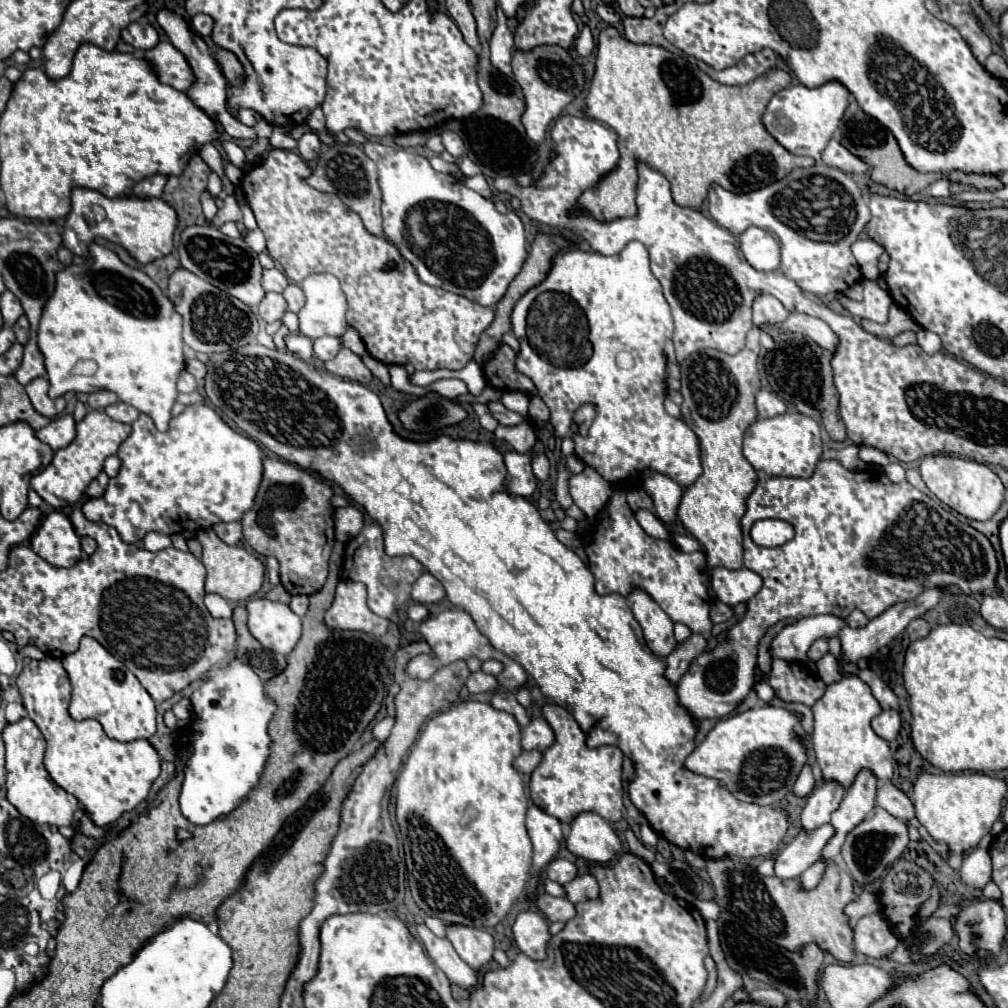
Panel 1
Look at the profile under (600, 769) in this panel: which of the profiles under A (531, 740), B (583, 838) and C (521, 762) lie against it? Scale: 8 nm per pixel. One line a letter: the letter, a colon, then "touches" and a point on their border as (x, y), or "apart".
A: touches (551, 730)
B: touches (597, 814)
C: touches (537, 765)

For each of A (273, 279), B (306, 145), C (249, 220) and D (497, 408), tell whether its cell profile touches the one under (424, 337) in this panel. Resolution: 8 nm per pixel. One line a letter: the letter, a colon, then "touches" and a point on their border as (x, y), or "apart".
A: touches (284, 273)
B: touches (301, 157)
C: touches (249, 207)
D: apart

